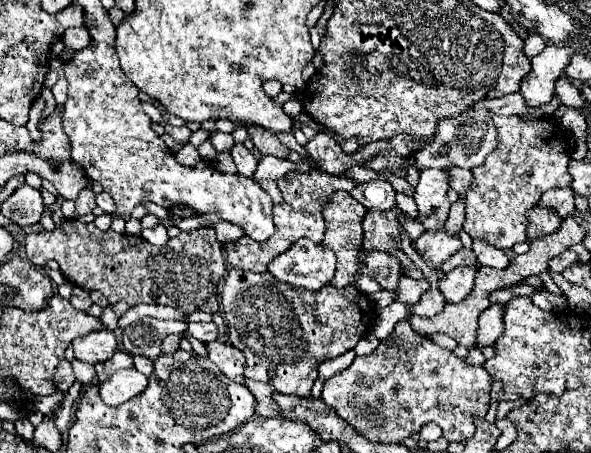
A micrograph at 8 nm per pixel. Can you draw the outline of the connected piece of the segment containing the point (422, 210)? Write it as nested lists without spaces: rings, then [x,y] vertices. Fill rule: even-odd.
[[[427,168],[421,170],[419,184],[415,188],[415,204],[417,204],[417,220],[423,224],[427,232],[435,232],[443,228],[451,202],[447,200],[449,176],[447,170]]]

